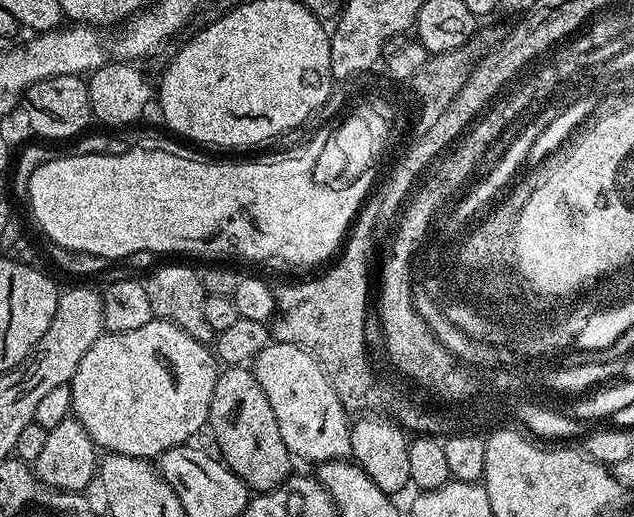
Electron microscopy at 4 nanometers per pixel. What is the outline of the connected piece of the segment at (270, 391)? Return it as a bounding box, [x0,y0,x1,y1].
[253,342,352,460]

